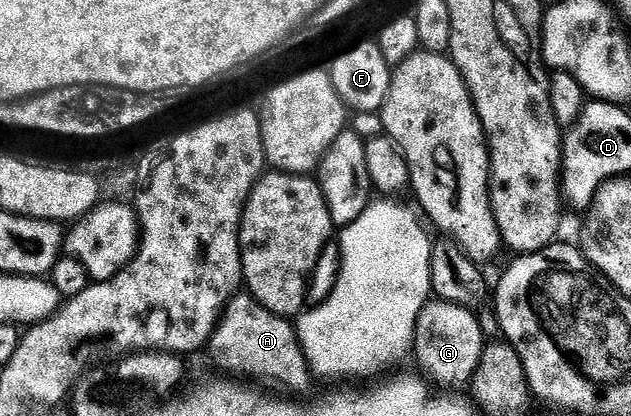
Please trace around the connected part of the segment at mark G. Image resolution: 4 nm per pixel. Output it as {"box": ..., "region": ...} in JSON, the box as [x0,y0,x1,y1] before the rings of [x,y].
{"box":[413,302,487,389],"region":[[[429,302],[423,308],[415,328],[413,356],[428,379],[434,380],[442,389],[465,387],[472,381],[482,354],[487,345],[487,338],[479,321],[470,320],[460,305],[446,302]]]}

